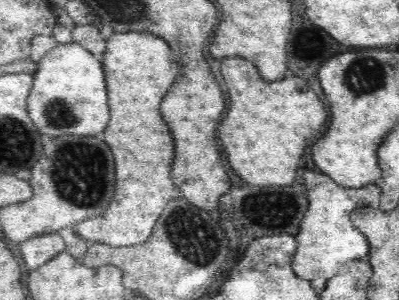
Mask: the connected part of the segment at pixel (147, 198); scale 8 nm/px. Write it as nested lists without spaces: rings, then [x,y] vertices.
[[[137,30],[113,32],[101,59],[111,106],[111,122],[105,130],[105,142],[109,142],[115,156],[117,190],[103,216],[78,222],[75,229],[91,243],[138,245],[151,236],[165,204],[175,198],[175,184],[171,180],[175,142],[169,126],[161,118],[159,106],[180,73],[179,63],[172,48],[159,35]]]

